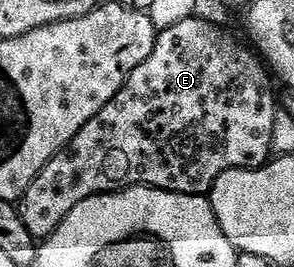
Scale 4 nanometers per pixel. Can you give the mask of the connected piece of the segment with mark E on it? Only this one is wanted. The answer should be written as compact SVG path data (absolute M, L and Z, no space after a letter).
M192 17L171 28L160 30L155 40L153 53L149 53L149 57L145 57L145 61L141 61L141 65L137 65L137 69L133 69L133 73L127 78L125 85L117 93L117 97L113 97L113 101L109 101L109 105L105 105L105 109L101 109L101 113L97 113L97 117L90 119L81 128L77 137L73 137L70 145L55 154L47 162L45 169L41 169L41 173L37 173L37 177L17 203L21 221L25 221L25 229L29 229L29 233L37 241L49 238L63 224L65 217L73 208L94 195L118 191L125 187L156 187L178 195L207 195L217 181L217 177L221 177L221 173L264 167L272 158L273 121L277 114L277 106L275 107L275 95L271 92L272 76L269 74L264 60L250 46L242 47L225 28L218 27L217 24L210 23L207 19L199 18Z

